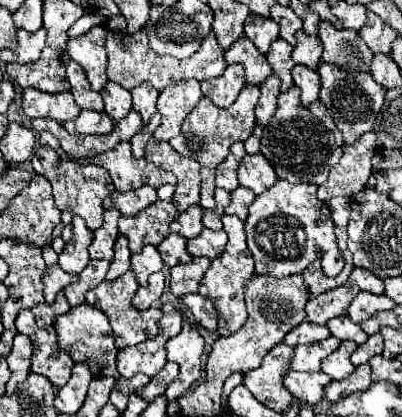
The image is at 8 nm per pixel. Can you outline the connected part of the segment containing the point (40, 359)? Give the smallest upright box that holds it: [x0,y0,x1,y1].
[16,311,74,387]

